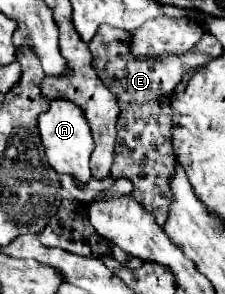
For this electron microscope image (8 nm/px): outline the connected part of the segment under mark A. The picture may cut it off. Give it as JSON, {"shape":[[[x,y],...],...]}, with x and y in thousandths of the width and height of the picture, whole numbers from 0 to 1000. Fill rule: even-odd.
{"shape":[[[231,340],[222,367],[204,381],[178,388],[169,401],[169,442],[178,442],[178,476],[196,490],[196,517],[204,537],[222,551],[222,565],[249,585],[284,585],[284,592],[320,592],[338,599],[356,619],[391,619],[400,612],[400,524],[409,524],[409,456],[400,456],[400,422],[391,401],[373,395],[373,374],[302,340]]]}

